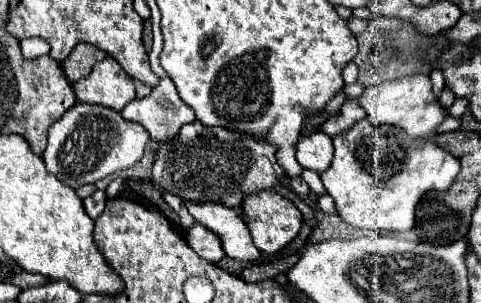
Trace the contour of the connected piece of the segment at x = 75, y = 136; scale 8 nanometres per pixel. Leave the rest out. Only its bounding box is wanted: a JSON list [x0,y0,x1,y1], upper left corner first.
[42,103,150,189]

